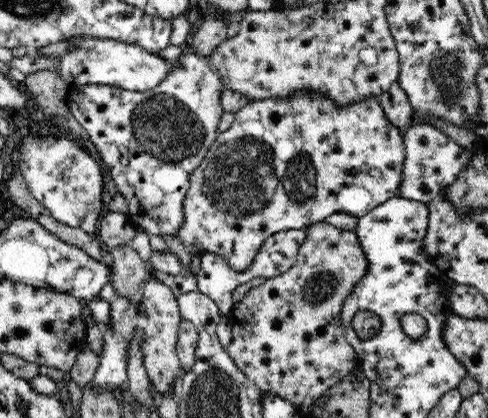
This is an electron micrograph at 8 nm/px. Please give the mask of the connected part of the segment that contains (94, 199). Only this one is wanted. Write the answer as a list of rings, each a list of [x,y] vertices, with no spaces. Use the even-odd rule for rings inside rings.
[[[24,136],[21,141],[20,173],[32,194],[51,213],[51,216],[71,228],[92,234],[102,211],[102,177],[100,160],[94,159],[80,140],[57,136]]]

